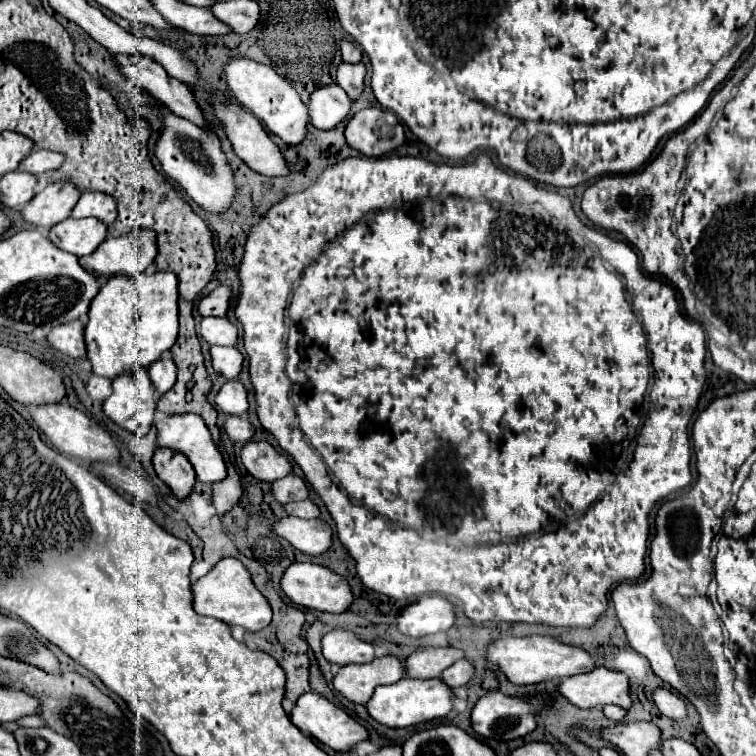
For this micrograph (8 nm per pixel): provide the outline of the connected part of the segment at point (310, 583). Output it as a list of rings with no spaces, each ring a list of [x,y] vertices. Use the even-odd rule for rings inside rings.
[[[294,563],[286,569],[282,577],[282,591],[296,603],[306,609],[314,611],[328,611],[328,613],[344,613],[350,609],[354,601],[352,587],[346,577],[338,575],[336,571],[318,565],[318,563]]]

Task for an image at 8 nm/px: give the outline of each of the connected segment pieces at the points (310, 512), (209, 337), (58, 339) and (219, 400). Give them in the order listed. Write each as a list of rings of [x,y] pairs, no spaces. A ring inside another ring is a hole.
[[[312,499],[286,503],[284,507],[286,507],[288,515],[292,515],[292,517],[300,517],[300,519],[318,519],[320,517],[320,507]]]
[[[204,317],[200,335],[210,345],[236,345],[238,341],[238,329],[228,317]]]
[[[70,321],[70,323],[54,327],[48,333],[48,341],[54,349],[58,349],[60,353],[64,353],[68,357],[86,359],[84,329],[86,329],[86,325],[82,321]]]
[[[230,379],[218,391],[218,395],[214,399],[214,405],[228,415],[246,415],[248,407],[250,407],[248,389],[240,381]]]

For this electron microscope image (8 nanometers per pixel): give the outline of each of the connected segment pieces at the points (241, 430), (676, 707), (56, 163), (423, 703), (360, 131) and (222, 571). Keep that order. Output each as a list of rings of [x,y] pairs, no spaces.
[[[228,417],[224,423],[224,429],[232,441],[244,441],[246,443],[254,437],[254,427],[244,417]]]
[[[656,689],[654,691],[654,703],[660,709],[660,713],[668,719],[684,719],[686,717],[686,705],[684,699],[674,695],[668,689]]]
[[[34,149],[20,165],[20,171],[28,171],[34,175],[46,173],[46,171],[54,171],[62,165],[64,155],[56,153],[56,151],[48,151],[48,149]]]
[[[404,677],[392,685],[378,687],[374,691],[372,699],[366,703],[366,707],[368,707],[368,713],[382,725],[410,727],[410,725],[416,725],[422,721],[446,717],[452,711],[452,697],[454,697],[454,691],[450,691],[448,685],[444,685],[444,681],[440,681],[440,677],[438,679]]]
[[[362,109],[346,125],[346,141],[366,157],[382,157],[404,145],[404,127],[394,113]]]
[[[226,557],[214,565],[214,569],[200,577],[192,585],[194,595],[194,611],[200,615],[208,615],[214,619],[220,619],[228,623],[230,627],[242,625],[248,631],[260,631],[268,623],[272,623],[272,607],[266,601],[266,597],[256,589],[252,583],[252,575],[248,575],[248,569],[242,565],[242,561],[234,557]]]

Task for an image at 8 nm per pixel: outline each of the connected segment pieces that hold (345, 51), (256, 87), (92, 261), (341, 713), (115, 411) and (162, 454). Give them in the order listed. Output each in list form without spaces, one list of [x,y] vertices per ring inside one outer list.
[[[342,41],[342,59],[346,63],[360,63],[362,61],[362,51],[350,41]]]
[[[234,57],[224,67],[224,71],[228,77],[228,87],[232,89],[234,97],[246,109],[250,109],[260,121],[264,121],[268,131],[278,135],[288,145],[300,145],[306,139],[308,123],[310,123],[308,105],[300,99],[296,89],[284,77],[280,77],[274,69],[246,57]]]
[[[152,229],[108,237],[100,247],[80,257],[80,265],[94,275],[140,275],[156,259],[156,235]]]
[[[312,691],[304,693],[304,695],[296,701],[296,707],[294,707],[294,711],[292,711],[292,723],[294,723],[300,731],[308,733],[310,737],[318,739],[320,743],[328,745],[328,747],[334,749],[334,751],[352,751],[360,741],[366,741],[366,739],[370,737],[370,731],[368,731],[366,727],[362,727],[354,717],[350,717],[344,709],[336,707],[332,701],[324,699],[324,697],[318,695],[318,693],[312,693]]]
[[[148,371],[132,373],[132,377],[116,377],[116,381],[112,381],[112,389],[112,395],[102,405],[104,413],[120,427],[144,437],[152,425],[158,399]]]
[[[156,449],[152,463],[158,477],[172,487],[178,499],[190,495],[196,475],[188,457],[184,457],[184,453],[172,453],[172,449]]]

